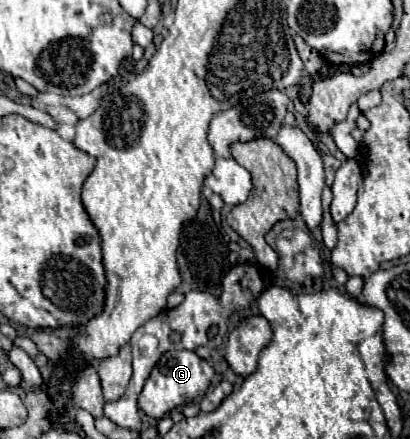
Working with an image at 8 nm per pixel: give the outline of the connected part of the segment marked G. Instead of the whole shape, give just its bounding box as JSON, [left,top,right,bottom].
[138,351,214,419]

